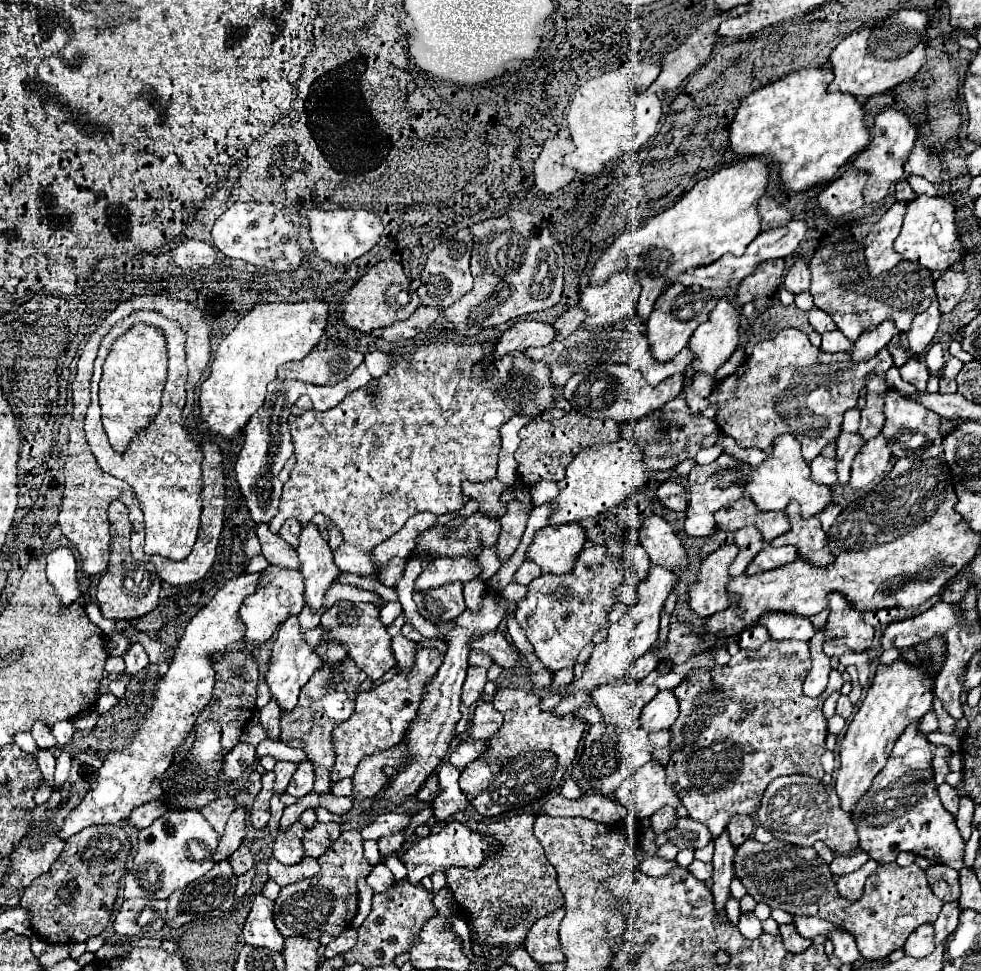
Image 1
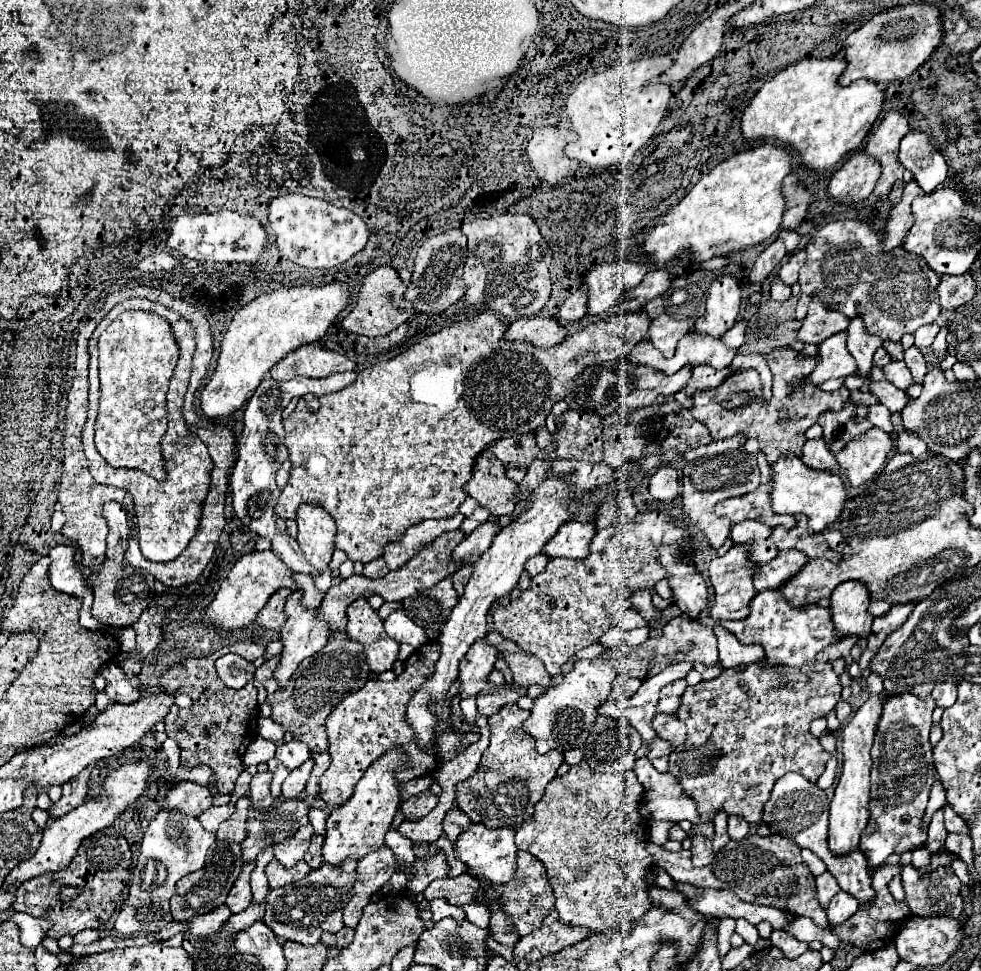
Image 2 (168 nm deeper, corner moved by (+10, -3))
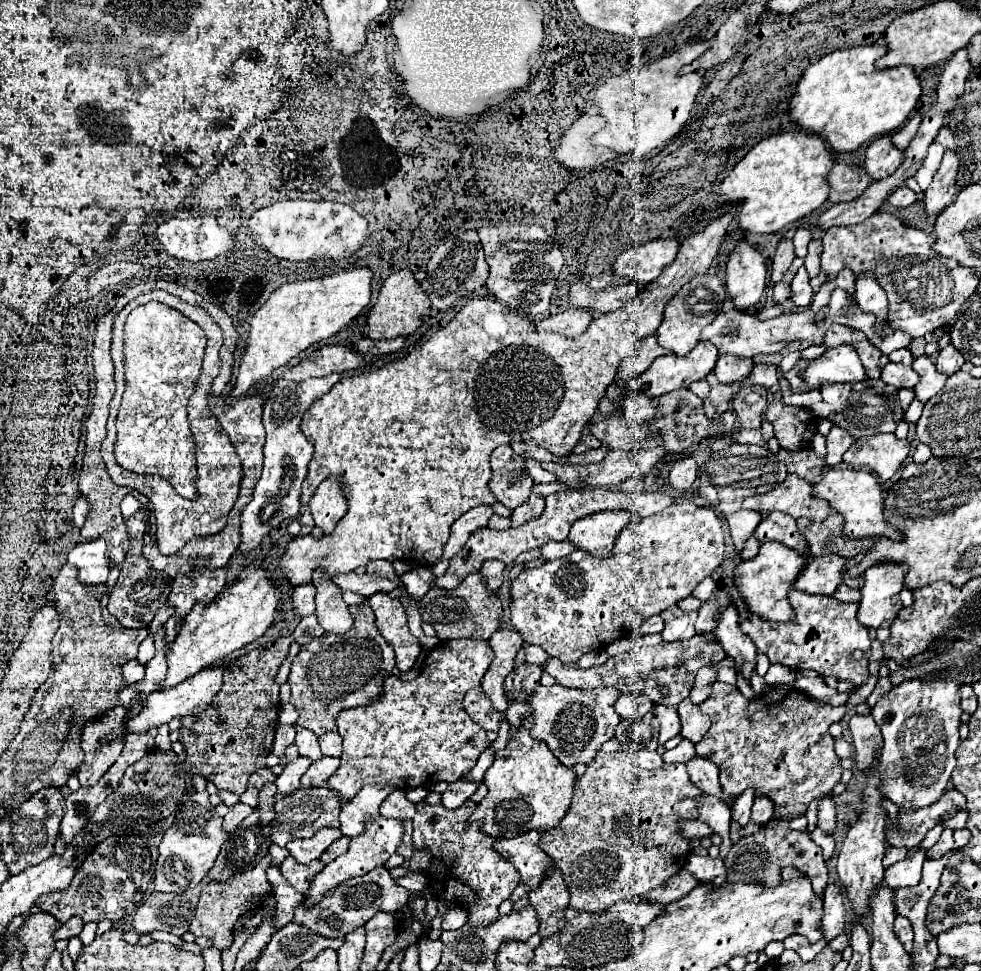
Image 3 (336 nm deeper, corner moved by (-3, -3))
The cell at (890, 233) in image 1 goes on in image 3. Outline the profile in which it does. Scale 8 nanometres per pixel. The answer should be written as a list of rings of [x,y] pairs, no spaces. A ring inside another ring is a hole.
[[[948,148],[944,152],[940,170],[936,172],[936,176],[934,176],[932,184],[928,186],[928,190],[924,192],[926,194],[924,206],[926,206],[928,214],[940,212],[940,210],[944,210],[952,202],[954,194],[958,192],[958,188],[956,188],[958,168],[960,168],[960,154],[956,150]]]

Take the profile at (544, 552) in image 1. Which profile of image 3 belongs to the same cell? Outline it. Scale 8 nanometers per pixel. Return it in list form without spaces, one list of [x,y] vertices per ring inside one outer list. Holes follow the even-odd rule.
[[[624,510],[596,512],[580,522],[574,522],[568,540],[574,542],[576,548],[588,550],[596,556],[608,556],[620,530],[624,530],[624,526],[636,520],[638,520],[636,512],[624,512]]]

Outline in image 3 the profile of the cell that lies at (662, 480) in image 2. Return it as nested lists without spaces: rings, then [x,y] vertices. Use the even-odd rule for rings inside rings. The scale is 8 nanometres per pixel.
[[[682,458],[678,460],[670,470],[670,484],[676,490],[686,490],[696,480],[696,462],[694,458]]]

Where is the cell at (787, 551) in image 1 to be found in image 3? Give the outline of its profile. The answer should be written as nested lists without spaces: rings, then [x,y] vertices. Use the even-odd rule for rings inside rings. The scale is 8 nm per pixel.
[[[836,554],[810,558],[794,586],[808,594],[832,596],[836,588],[842,584],[844,566],[846,566],[846,560]]]

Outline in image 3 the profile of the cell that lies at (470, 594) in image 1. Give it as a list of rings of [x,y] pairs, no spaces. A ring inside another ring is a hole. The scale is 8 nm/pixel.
[[[488,560],[488,562],[482,564],[480,572],[484,574],[484,578],[486,578],[490,590],[496,592],[496,590],[502,586],[502,574],[504,574],[504,568],[506,568],[506,564],[500,562],[500,560]]]

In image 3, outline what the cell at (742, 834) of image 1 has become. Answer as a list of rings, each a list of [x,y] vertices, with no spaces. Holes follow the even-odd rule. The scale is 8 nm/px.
[[[756,798],[754,806],[752,806],[752,822],[764,824],[772,818],[774,810],[772,810],[772,802],[768,802],[768,798]]]

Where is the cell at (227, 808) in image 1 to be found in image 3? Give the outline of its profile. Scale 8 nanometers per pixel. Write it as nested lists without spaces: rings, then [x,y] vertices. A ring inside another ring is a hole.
[[[242,802],[230,806],[230,808],[228,808],[228,814],[224,816],[224,830],[226,830],[226,832],[234,832],[234,830],[238,828],[238,824],[240,824],[246,816],[250,816],[252,812],[254,812],[254,808],[248,806],[248,804],[242,804]]]

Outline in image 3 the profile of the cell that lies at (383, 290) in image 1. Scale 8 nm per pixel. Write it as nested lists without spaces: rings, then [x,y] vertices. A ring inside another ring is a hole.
[[[400,270],[392,274],[380,290],[378,302],[372,306],[368,316],[368,338],[382,340],[382,338],[396,338],[396,336],[410,336],[414,334],[426,320],[430,318],[430,300],[428,294],[420,288],[414,274],[408,270]]]

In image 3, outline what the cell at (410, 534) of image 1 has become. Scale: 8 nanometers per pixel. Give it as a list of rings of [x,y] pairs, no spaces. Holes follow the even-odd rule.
[[[476,506],[472,510],[468,510],[466,514],[462,514],[450,532],[448,544],[444,546],[444,556],[438,564],[434,564],[430,570],[434,576],[444,576],[448,570],[448,562],[450,558],[456,556],[456,552],[460,552],[464,548],[464,542],[472,536],[472,532],[480,530],[480,528],[488,528],[488,520],[492,516],[492,508],[490,506]]]

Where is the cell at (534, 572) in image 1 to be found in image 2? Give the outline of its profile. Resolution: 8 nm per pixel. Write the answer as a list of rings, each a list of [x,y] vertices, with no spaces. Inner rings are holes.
[[[537,554],[537,556],[529,558],[527,566],[525,566],[525,570],[529,572],[529,578],[535,578],[547,566],[547,562],[549,562],[549,558],[545,554]]]

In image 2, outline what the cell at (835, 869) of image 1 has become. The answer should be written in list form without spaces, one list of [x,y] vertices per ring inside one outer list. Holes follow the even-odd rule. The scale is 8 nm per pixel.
[[[823,872],[821,876],[817,876],[817,898],[821,902],[823,908],[827,908],[829,900],[839,892],[839,884],[835,882],[835,876],[831,872]]]

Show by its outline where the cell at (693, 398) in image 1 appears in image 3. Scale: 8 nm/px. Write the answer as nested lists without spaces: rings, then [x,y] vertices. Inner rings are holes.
[[[720,354],[714,374],[720,382],[728,384],[728,382],[742,382],[750,376],[752,372],[752,358],[736,358],[732,354]]]

